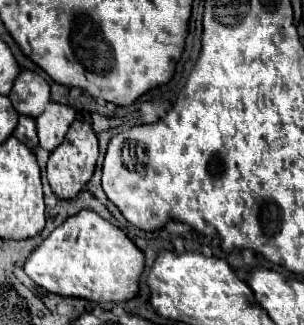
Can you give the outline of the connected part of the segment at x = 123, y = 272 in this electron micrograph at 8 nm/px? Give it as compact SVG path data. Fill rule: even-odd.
M82 210L60 224L26 260L26 274L48 292L92 302L126 302L138 296L144 254L114 224L92 210Z

